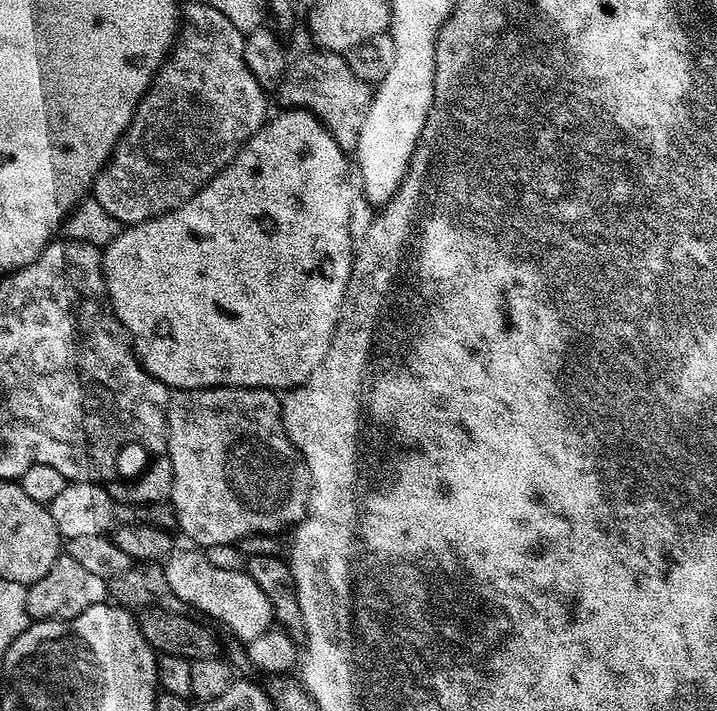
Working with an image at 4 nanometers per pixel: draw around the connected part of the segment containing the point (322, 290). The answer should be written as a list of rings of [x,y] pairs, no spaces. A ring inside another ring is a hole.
[[[302,108],[284,110],[281,116],[267,121],[264,127],[248,140],[240,153],[225,166],[213,180],[194,198],[190,198],[173,212],[165,216],[155,216],[141,224],[127,225],[103,249],[104,281],[108,291],[108,301],[114,314],[120,320],[124,331],[130,337],[136,359],[154,379],[167,384],[172,390],[191,390],[193,388],[267,388],[269,390],[291,390],[306,382],[314,370],[326,358],[346,286],[352,273],[352,188],[348,185],[349,157],[334,142],[334,138],[322,126],[317,116],[311,116]]]

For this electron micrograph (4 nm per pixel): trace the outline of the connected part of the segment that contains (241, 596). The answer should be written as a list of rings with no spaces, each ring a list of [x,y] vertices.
[[[178,552],[167,557],[163,570],[166,582],[170,582],[170,590],[174,590],[174,594],[178,594],[178,598],[182,598],[189,609],[197,608],[209,616],[209,621],[217,620],[218,623],[225,624],[240,642],[253,640],[258,638],[258,634],[268,631],[274,620],[271,604],[267,601],[266,594],[258,590],[247,571],[218,570],[218,566],[210,564],[207,555]]]

